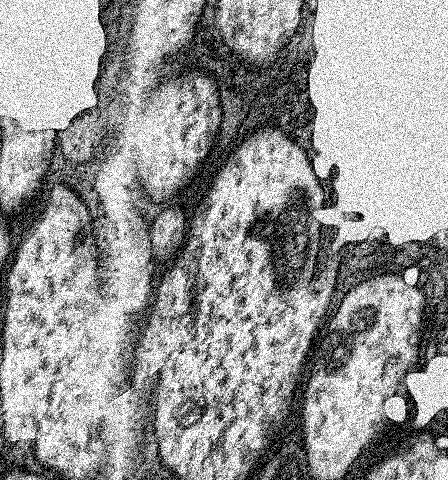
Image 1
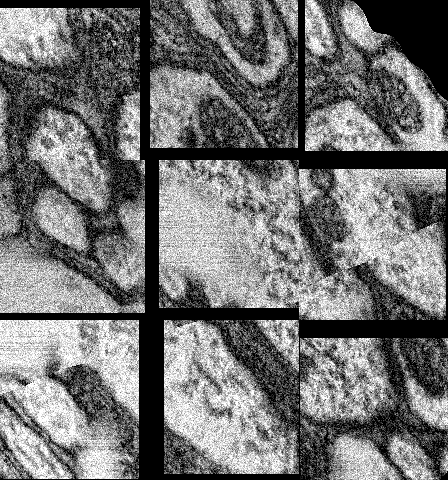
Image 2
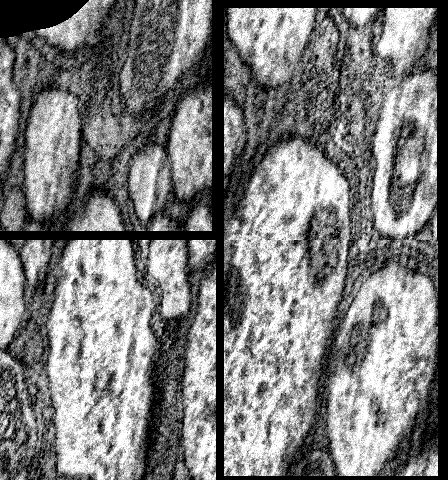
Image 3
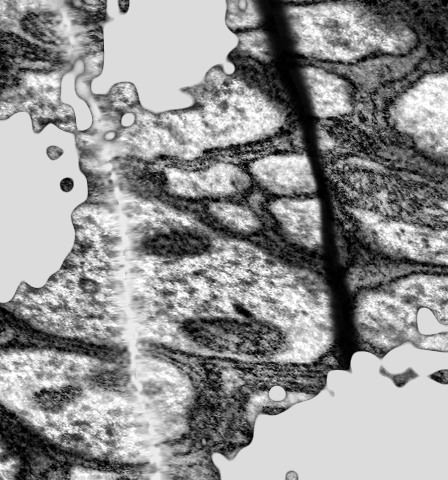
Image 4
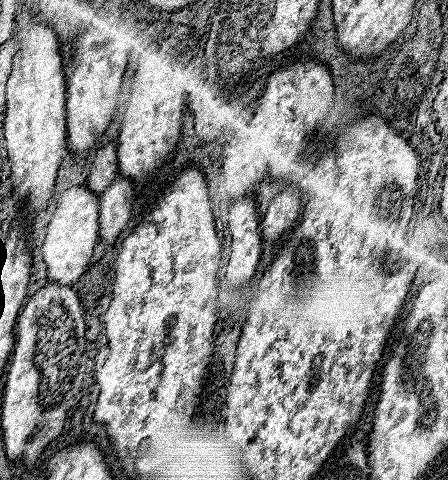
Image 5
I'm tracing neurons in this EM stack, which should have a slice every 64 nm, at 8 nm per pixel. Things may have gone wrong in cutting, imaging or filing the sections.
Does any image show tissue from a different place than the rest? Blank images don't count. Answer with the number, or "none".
none

